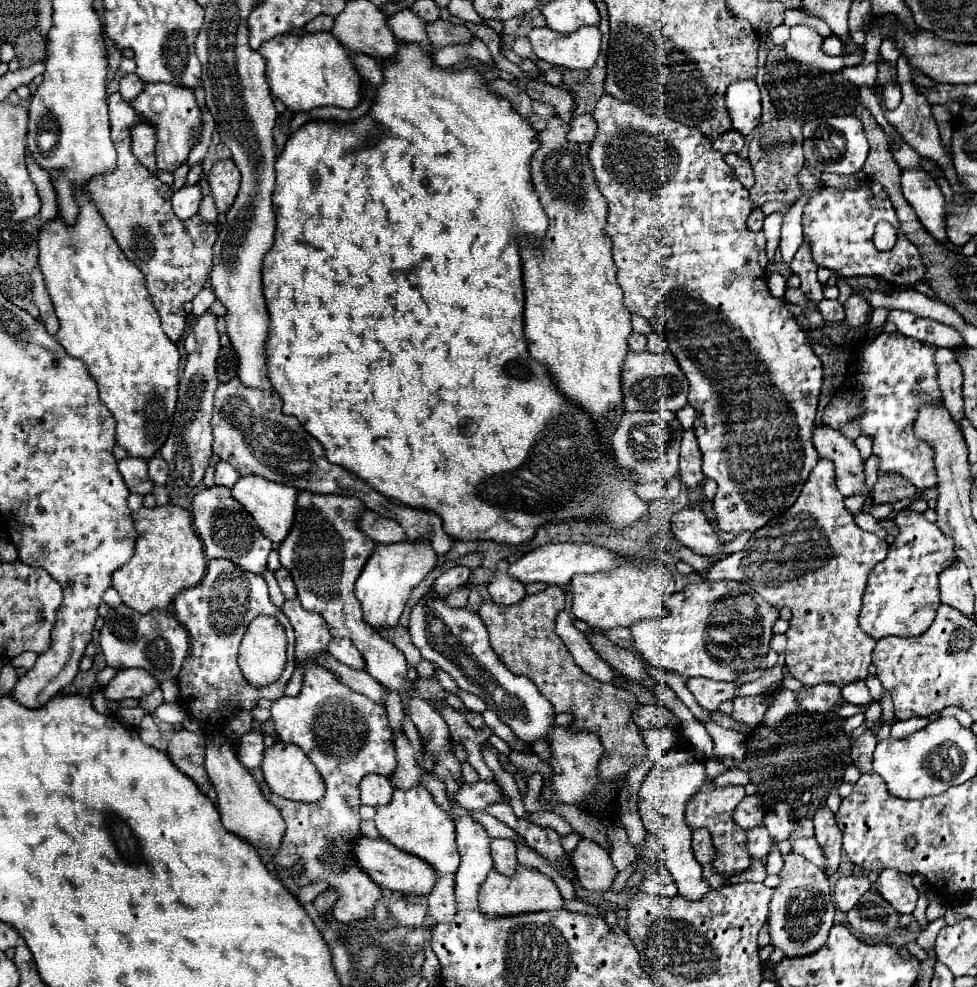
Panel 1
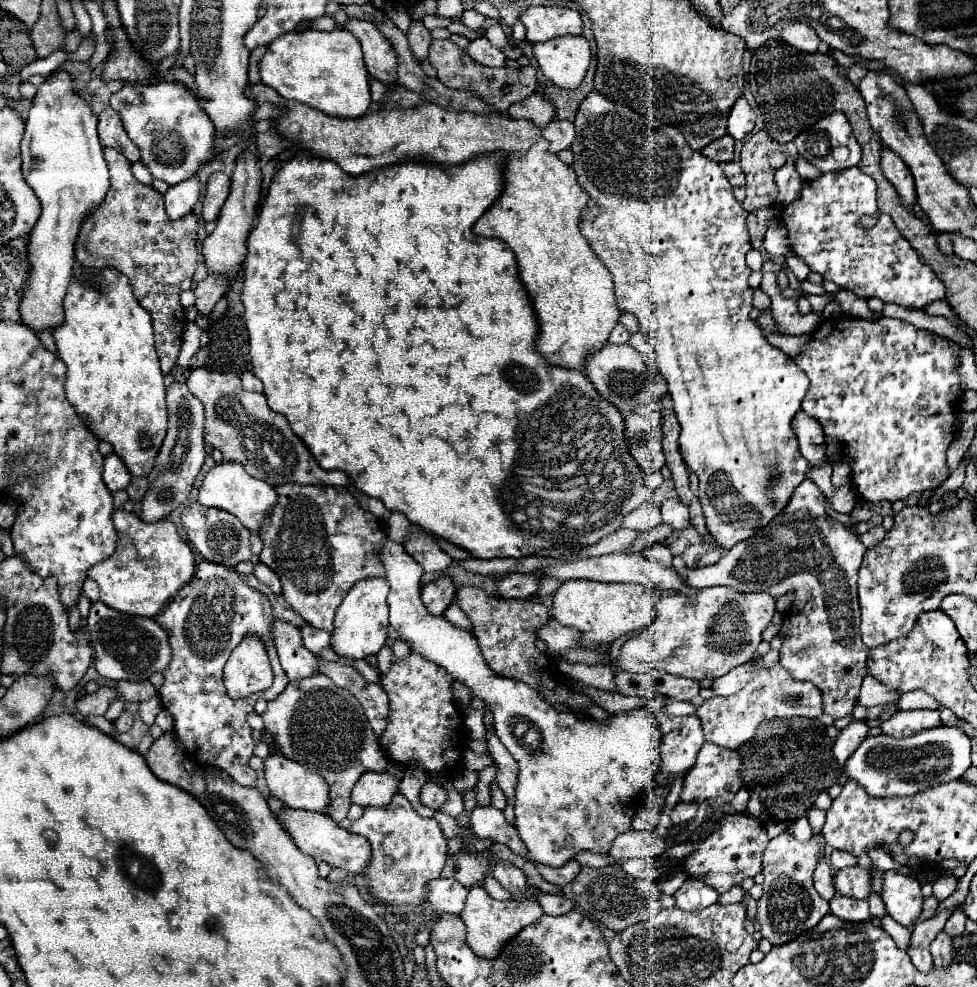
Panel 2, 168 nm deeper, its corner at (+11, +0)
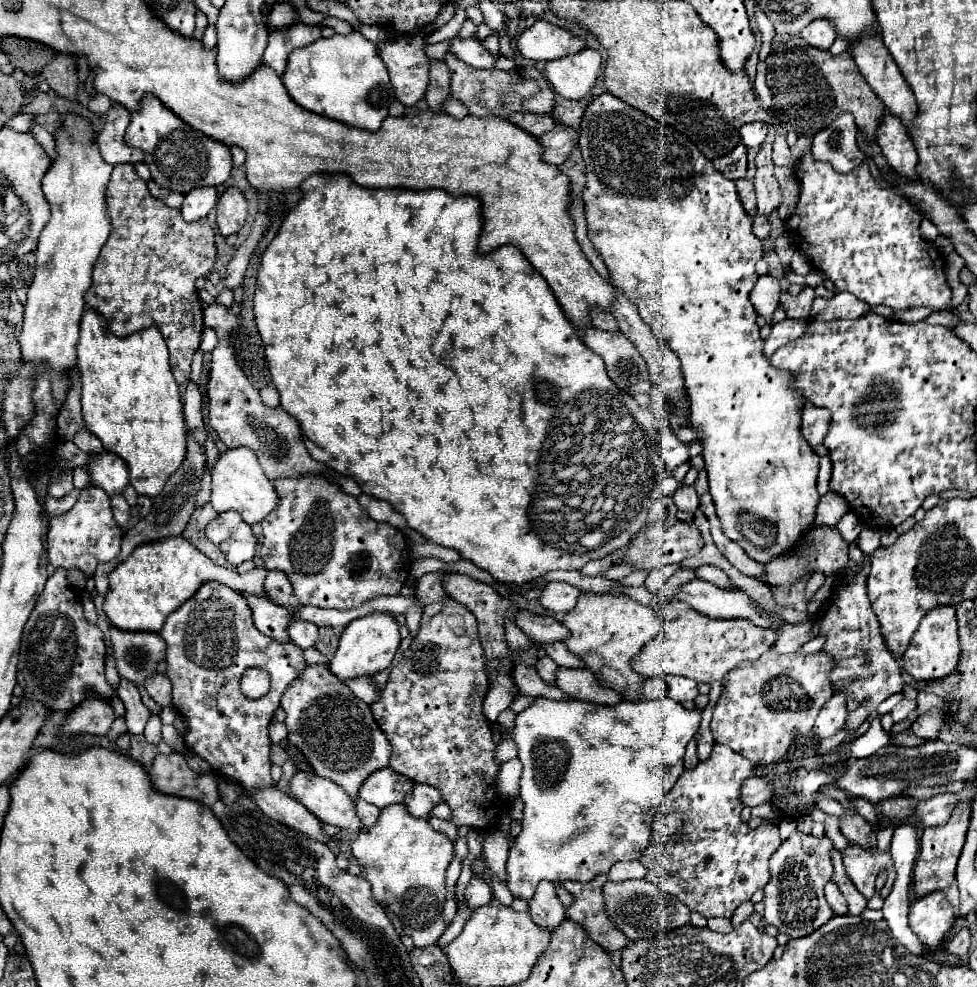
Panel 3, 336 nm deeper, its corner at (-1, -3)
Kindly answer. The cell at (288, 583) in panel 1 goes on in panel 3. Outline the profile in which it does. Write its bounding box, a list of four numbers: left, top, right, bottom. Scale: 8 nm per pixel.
[265,572,301,612]

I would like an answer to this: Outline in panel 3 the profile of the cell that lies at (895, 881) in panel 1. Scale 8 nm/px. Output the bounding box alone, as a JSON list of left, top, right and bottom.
[909,892,957,948]

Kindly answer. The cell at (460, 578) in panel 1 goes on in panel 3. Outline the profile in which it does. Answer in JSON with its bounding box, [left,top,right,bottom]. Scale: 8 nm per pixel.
[371,598,507,832]

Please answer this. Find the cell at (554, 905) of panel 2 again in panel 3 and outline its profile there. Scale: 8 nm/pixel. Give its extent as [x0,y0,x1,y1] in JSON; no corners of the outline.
[529,882,565,932]

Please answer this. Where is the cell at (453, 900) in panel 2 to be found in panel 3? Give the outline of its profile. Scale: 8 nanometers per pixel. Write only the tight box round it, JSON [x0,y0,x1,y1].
[465,876,491,908]

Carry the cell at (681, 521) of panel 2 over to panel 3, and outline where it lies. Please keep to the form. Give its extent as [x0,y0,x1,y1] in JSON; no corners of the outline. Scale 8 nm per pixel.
[673,484,699,512]

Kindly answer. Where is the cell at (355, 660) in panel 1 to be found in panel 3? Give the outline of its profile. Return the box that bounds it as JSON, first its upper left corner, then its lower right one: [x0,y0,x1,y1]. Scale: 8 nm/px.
[287,618,317,648]

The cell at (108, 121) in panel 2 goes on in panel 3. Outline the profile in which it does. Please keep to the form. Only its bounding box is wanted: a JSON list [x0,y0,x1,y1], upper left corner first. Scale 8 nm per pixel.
[97,104,143,166]

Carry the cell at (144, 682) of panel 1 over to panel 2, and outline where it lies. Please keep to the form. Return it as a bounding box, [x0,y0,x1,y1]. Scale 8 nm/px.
[77,685,117,715]

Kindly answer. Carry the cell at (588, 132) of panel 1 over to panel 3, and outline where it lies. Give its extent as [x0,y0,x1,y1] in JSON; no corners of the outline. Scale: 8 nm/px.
[539,124,579,166]

